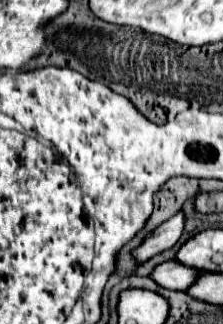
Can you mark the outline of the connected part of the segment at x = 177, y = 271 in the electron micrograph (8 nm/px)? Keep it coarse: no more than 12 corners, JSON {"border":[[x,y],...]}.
{"border":[[160,264],[152,278],[170,290],[188,290],[202,276],[196,268]]}

